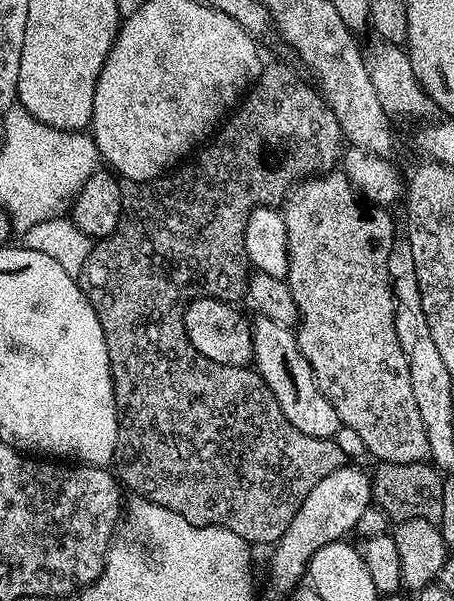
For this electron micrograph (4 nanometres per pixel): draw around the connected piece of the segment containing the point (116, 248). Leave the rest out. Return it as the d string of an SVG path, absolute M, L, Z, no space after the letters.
M265 64L260 70L260 78L239 102L235 112L223 122L219 132L195 156L185 160L179 167L165 172L164 176L154 178L153 181L124 181L120 187L122 211L118 227L111 235L93 244L78 278L80 290L88 297L90 307L94 307L94 315L98 315L98 323L102 323L102 335L106 339L106 351L112 372L112 390L116 396L116 411L120 422L116 436L114 473L121 486L125 490L132 489L128 491L135 496L144 497L150 503L158 503L158 507L166 507L166 511L174 511L174 515L182 515L186 523L217 525L229 529L253 546L271 546L279 541L286 527L290 527L294 515L298 515L302 499L306 499L306 495L310 495L310 491L314 491L314 487L317 483L322 483L326 475L341 468L346 458L335 439L302 435L302 431L298 431L298 427L294 427L294 423L290 423L290 419L282 415L278 399L274 399L270 387L266 387L255 368L214 363L214 359L206 359L206 355L199 353L186 335L184 312L191 301L197 301L200 297L213 297L229 303L239 302L239 297L241 300L248 292L250 276L248 256L244 250L246 219L250 219L255 209L279 206L299 182L322 173L331 173L341 164L346 148L344 132L338 127L338 119L328 102L307 80L305 81L288 65Z

